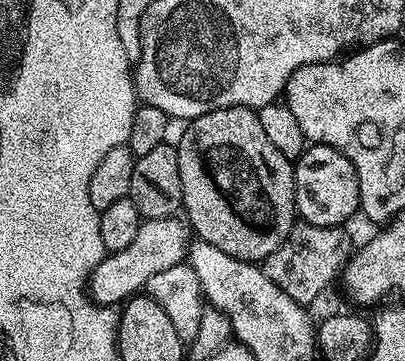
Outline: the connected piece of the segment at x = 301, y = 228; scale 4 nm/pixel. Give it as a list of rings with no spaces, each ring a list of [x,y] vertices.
[[[302,222],[296,223],[290,234],[262,261],[263,273],[273,282],[273,286],[281,286],[293,302],[304,306],[311,303],[330,286],[335,280],[335,275],[344,271],[345,265],[352,255],[351,240],[343,233],[342,227],[330,228],[329,226],[313,226]]]

